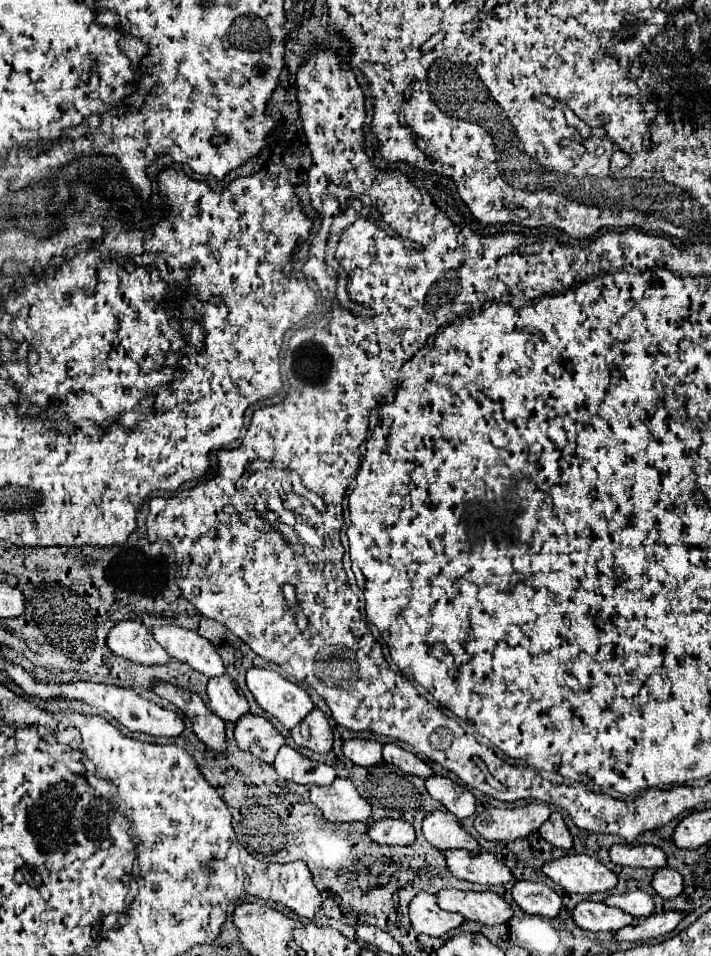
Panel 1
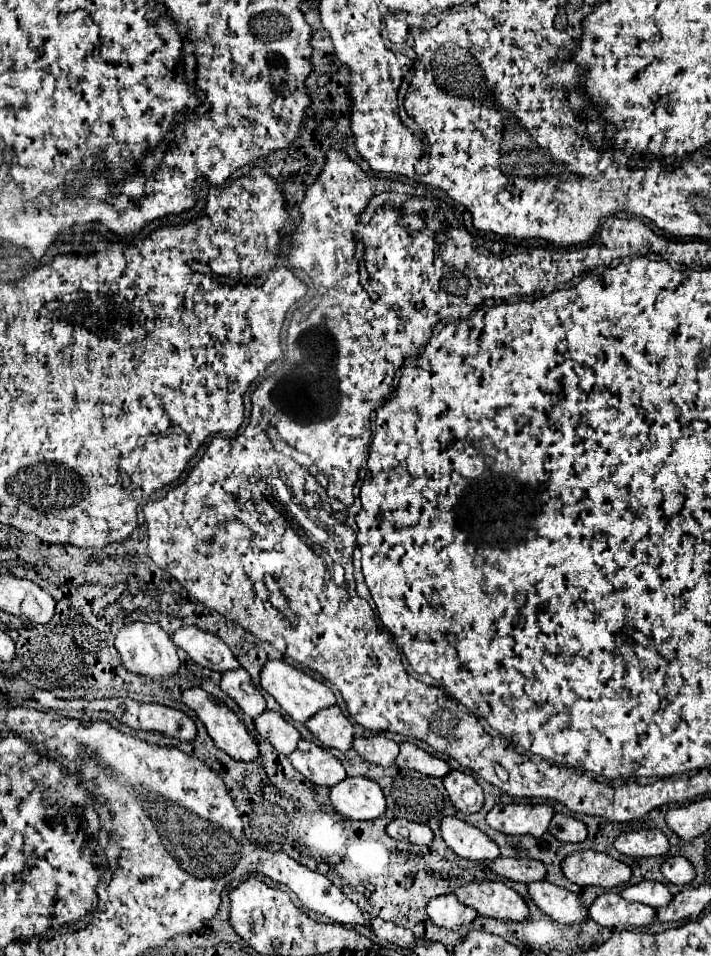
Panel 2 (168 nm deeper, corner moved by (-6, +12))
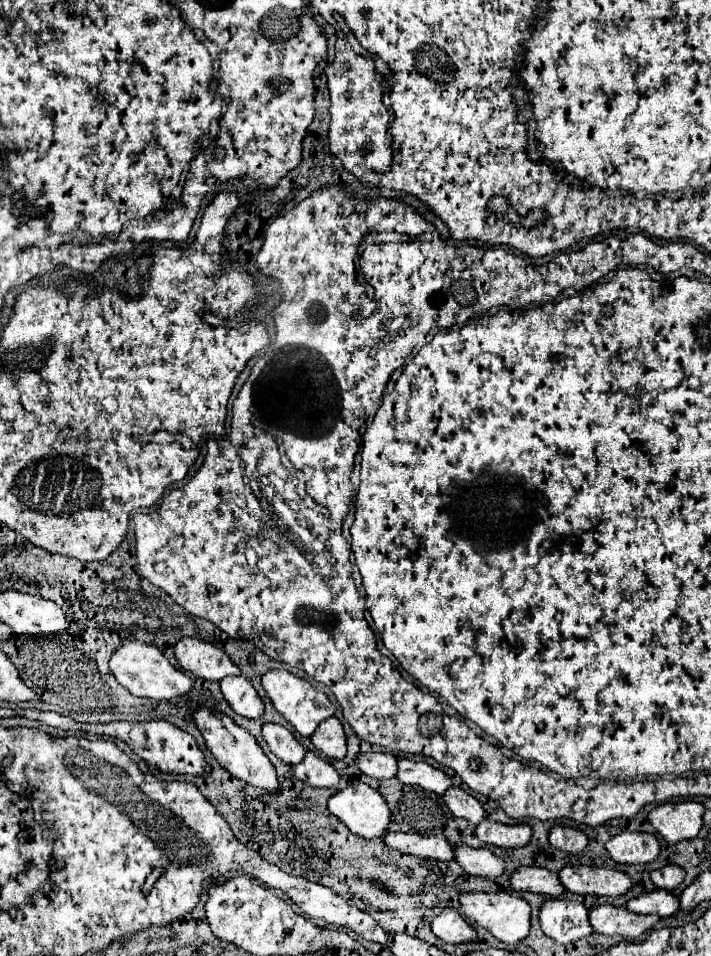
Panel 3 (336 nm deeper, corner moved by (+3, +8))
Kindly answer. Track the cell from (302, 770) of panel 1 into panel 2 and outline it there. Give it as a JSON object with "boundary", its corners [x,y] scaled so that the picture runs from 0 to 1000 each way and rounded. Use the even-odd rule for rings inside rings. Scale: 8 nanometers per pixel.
{"boundary":[[[429,773],[418,777],[418,786],[412,786],[406,794],[412,804],[418,804],[429,815],[443,821],[468,823],[488,813],[480,796],[463,783],[454,783]]]}

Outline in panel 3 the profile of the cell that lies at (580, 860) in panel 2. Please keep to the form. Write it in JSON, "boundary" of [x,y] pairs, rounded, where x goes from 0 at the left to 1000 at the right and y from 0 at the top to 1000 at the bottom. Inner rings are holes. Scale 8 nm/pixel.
{"boundary":[[[793,907],[785,917],[796,932],[813,936],[872,938],[889,928],[889,919],[880,913],[852,907]]]}

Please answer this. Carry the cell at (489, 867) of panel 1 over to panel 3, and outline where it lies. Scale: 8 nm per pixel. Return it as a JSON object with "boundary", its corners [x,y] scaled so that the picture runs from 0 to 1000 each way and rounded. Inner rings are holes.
{"boundary":[[[731,907],[726,913],[720,913],[717,926],[726,932],[748,932],[768,938],[788,938],[796,932],[785,922],[785,913],[762,907]]]}

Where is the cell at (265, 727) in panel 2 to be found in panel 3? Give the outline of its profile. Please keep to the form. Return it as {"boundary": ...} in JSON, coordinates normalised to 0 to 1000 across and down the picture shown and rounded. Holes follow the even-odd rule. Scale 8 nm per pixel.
{"boundary":[[[374,756],[368,760],[368,769],[371,769],[377,781],[383,783],[383,788],[391,790],[399,798],[416,800],[428,794],[430,783],[416,775],[416,771],[402,760],[388,758],[388,756]]]}

